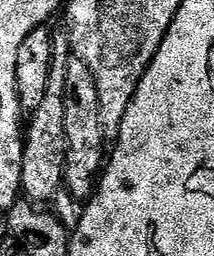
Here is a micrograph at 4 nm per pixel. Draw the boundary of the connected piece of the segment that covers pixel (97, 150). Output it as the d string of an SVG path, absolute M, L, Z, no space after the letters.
M76 58L65 68L65 175L64 187L80 202L88 201L103 168L103 135L99 124L99 94L91 70Z

